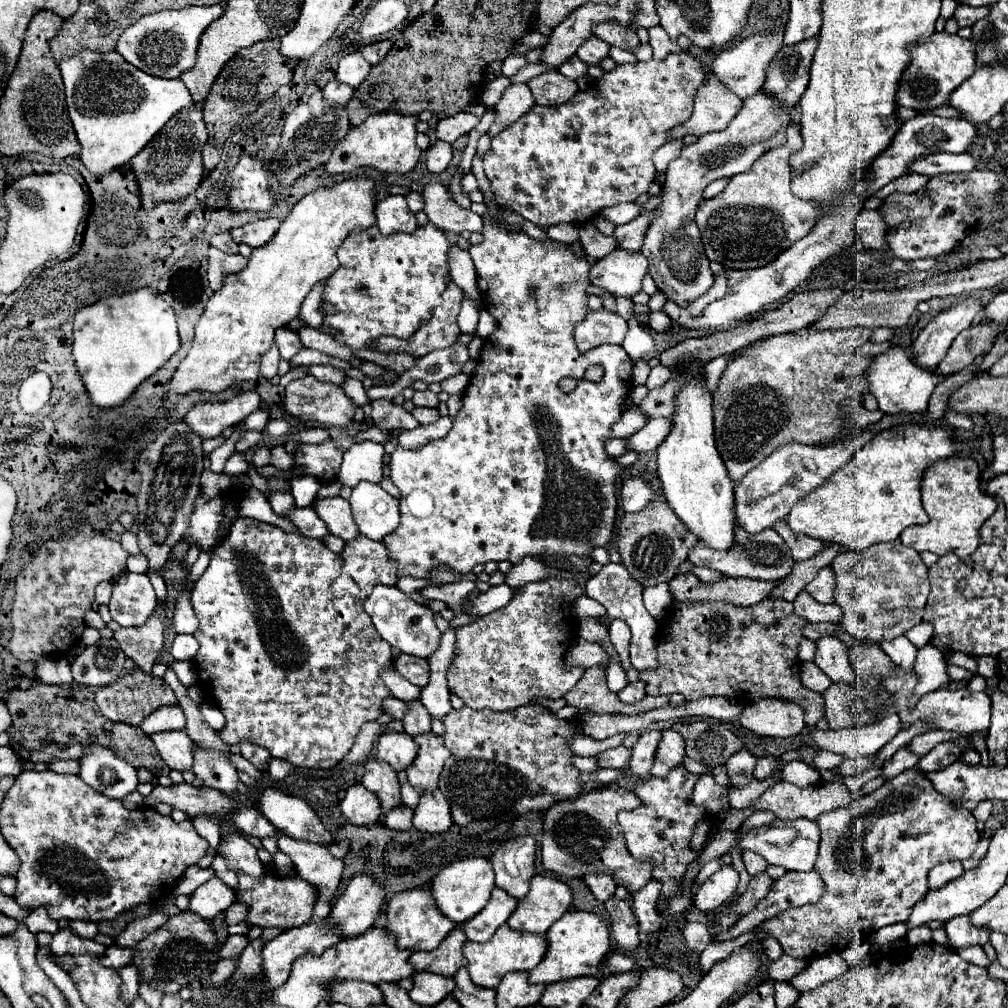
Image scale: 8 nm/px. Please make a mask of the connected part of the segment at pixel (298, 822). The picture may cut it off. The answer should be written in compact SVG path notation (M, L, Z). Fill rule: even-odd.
M266 788L258 800L258 806L264 818L268 818L282 834L322 846L334 844L334 836L324 828L318 814L304 800L276 788Z

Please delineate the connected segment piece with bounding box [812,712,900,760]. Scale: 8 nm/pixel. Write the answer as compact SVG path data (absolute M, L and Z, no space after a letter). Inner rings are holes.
M892 712L868 726L854 726L844 730L814 730L812 738L820 750L830 750L854 760L862 760L876 754L898 734L898 730L900 718L896 716L896 712Z

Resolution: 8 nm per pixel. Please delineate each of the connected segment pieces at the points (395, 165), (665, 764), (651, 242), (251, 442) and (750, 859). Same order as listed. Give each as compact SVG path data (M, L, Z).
M384 112L378 116L370 116L364 124L360 124L358 128L350 128L348 136L344 136L344 140L340 140L340 144L336 144L330 160L326 162L326 172L328 174L340 174L340 172L352 172L360 166L372 166L378 168L382 172L410 172L418 158L420 158L420 146L416 144L416 124L418 124L418 116L402 116L402 114L394 114L394 112Z
M664 730L650 774L656 778L664 778L670 774L670 770L684 766L684 758L686 758L686 746L682 736L674 730Z
M760 90L744 100L744 108L726 130L704 134L696 144L682 146L680 156L668 164L660 216L650 224L642 246L642 254L650 262L650 276L668 300L688 306L714 284L710 260L704 254L700 230L694 220L704 188L718 178L732 178L740 172L748 172L764 152L782 146L786 142L786 128L792 124L792 110L794 108L788 108L788 104L780 104L776 96L768 96L768 92Z
M248 430L248 432L236 442L236 450L246 452L248 448L254 448L254 446L260 442L260 438L262 438L260 432L256 432L256 430Z
M744 852L742 856L744 856L744 864L746 864L746 870L750 876L760 874L768 866L768 862L762 856L758 856L756 852Z

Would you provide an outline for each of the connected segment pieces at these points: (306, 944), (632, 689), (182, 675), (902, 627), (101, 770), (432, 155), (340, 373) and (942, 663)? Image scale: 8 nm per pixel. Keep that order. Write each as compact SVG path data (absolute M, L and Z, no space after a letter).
M318 920L318 922L310 922L310 924L304 924L304 926L298 926L298 928L290 928L286 932L282 932L280 936L276 936L274 940L266 942L264 950L262 950L262 972L264 972L264 986L268 990L274 990L278 986L282 986L286 980L288 980L288 974L290 974L290 966L296 958L304 956L304 954L316 954L320 956L326 948L334 946L336 942L340 942L340 936L336 932L332 932L328 920Z
M630 682L622 692L618 692L618 698L626 704L634 704L638 700L642 700L646 696L646 690L644 690L644 682Z
M176 660L170 667L176 672L178 679L184 686L190 687L195 684L197 675L192 662Z
M900 540L874 544L866 550L850 550L842 548L840 554L832 560L832 570L836 574L836 588L834 588L834 600L844 610L844 628L850 632L850 636L864 644L882 644L884 640L894 640L902 634L906 634L912 626L922 622L922 610L930 592L928 586L928 568L920 560L920 554L908 546L904 546Z
M90 746L80 758L78 776L96 792L116 800L122 800L138 786L136 768L112 754L108 748Z
M436 140L426 154L426 166L434 174L444 172L450 160L452 160L452 148L448 142L442 142L442 140Z
M308 366L308 370L310 370L310 374L312 376L316 376L318 380L322 380L322 382L332 382L332 384L342 384L348 376L346 376L346 372L344 370L340 370L340 368L334 368L334 366Z
M926 644L918 650L914 672L918 674L918 684L914 688L914 694L910 696L908 708L914 708L914 704L924 694L928 694L932 690L938 690L938 688L942 688L950 682L950 678L946 674L946 658L944 658L942 650L938 650L932 644Z

